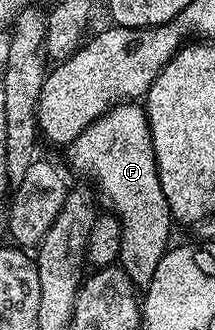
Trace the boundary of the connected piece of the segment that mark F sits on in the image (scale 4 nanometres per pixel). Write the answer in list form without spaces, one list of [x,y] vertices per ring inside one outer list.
[[[130,100],[121,103],[120,106],[113,106],[99,120],[90,124],[69,146],[64,147],[63,154],[69,157],[70,164],[83,177],[90,178],[90,180],[85,180],[95,187],[104,209],[120,220],[121,256],[119,265],[121,269],[127,272],[127,276],[131,276],[131,280],[138,288],[149,286],[151,276],[155,276],[155,268],[159,268],[159,260],[163,260],[166,250],[170,249],[169,229],[175,226],[175,219],[169,213],[167,196],[163,196],[163,184],[159,182],[155,148],[151,140],[151,128],[145,115],[144,105]]]

